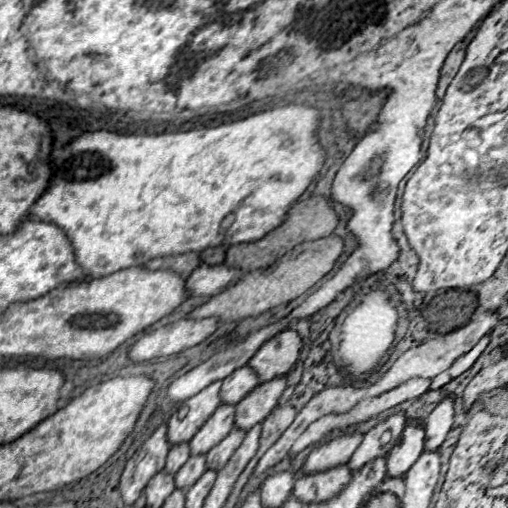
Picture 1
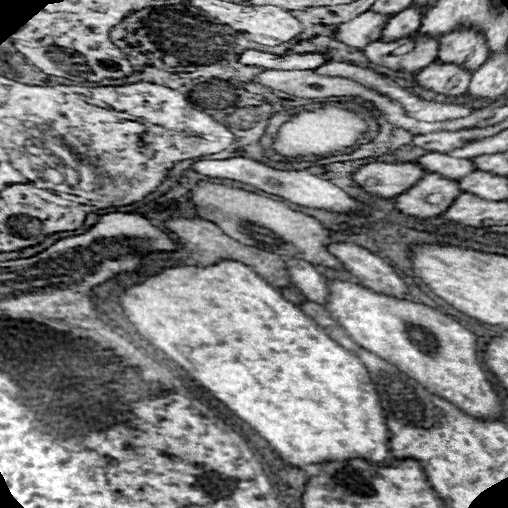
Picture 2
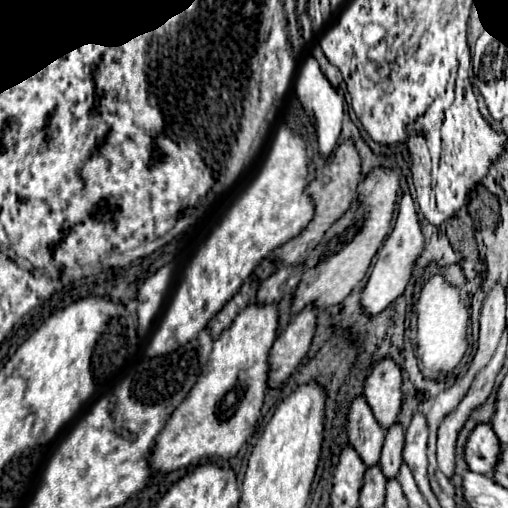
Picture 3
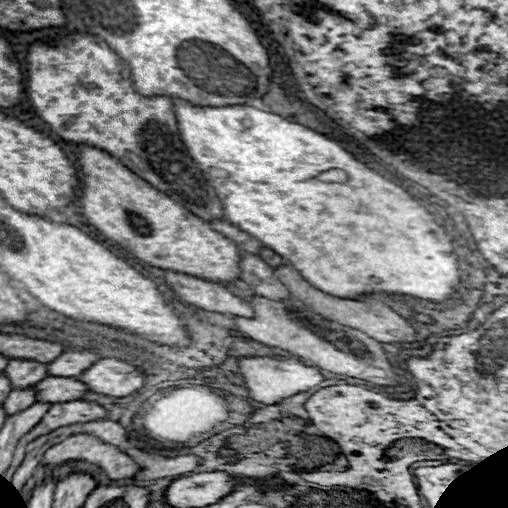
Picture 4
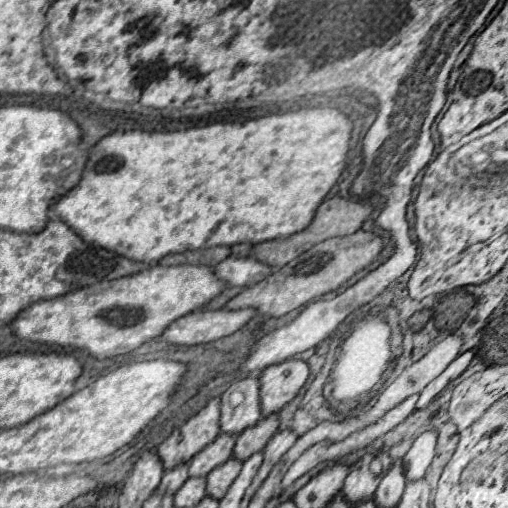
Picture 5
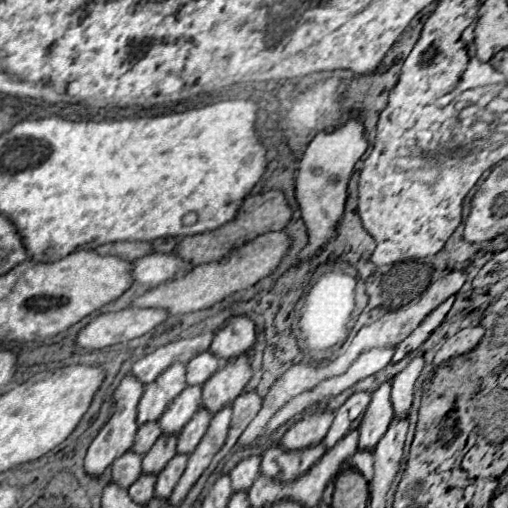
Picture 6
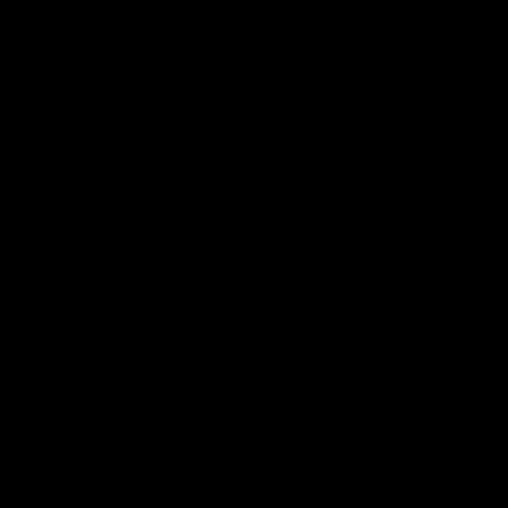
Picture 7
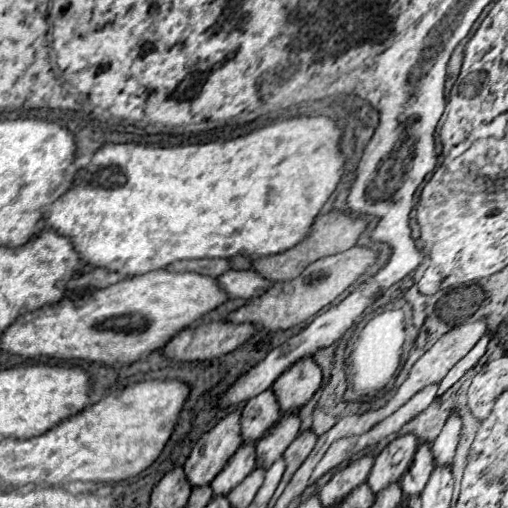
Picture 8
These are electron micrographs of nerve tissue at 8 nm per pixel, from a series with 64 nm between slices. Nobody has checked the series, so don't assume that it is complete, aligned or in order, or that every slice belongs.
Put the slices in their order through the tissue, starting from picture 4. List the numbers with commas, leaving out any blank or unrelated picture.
4, 3, 2, 5, 8, 1, 6

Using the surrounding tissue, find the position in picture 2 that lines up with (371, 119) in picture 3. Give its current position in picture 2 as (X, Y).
(129, 187)

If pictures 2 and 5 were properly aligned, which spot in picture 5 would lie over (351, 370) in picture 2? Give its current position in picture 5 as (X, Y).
(156, 244)

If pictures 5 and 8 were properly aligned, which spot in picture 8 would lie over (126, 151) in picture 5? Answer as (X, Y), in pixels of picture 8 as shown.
(131, 166)

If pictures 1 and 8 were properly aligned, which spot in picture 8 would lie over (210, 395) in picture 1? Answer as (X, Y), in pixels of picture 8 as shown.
(233, 417)

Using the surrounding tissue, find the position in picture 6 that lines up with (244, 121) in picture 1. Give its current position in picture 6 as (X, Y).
(201, 112)

